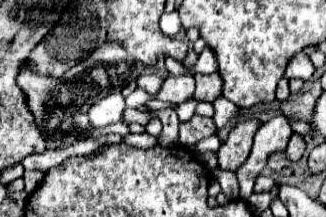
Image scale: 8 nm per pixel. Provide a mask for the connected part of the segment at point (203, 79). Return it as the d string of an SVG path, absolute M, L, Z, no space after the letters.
M195 74L195 82L197 88L193 92L193 100L197 102L213 102L217 96L221 96L223 90L223 82L219 80L219 74Z

